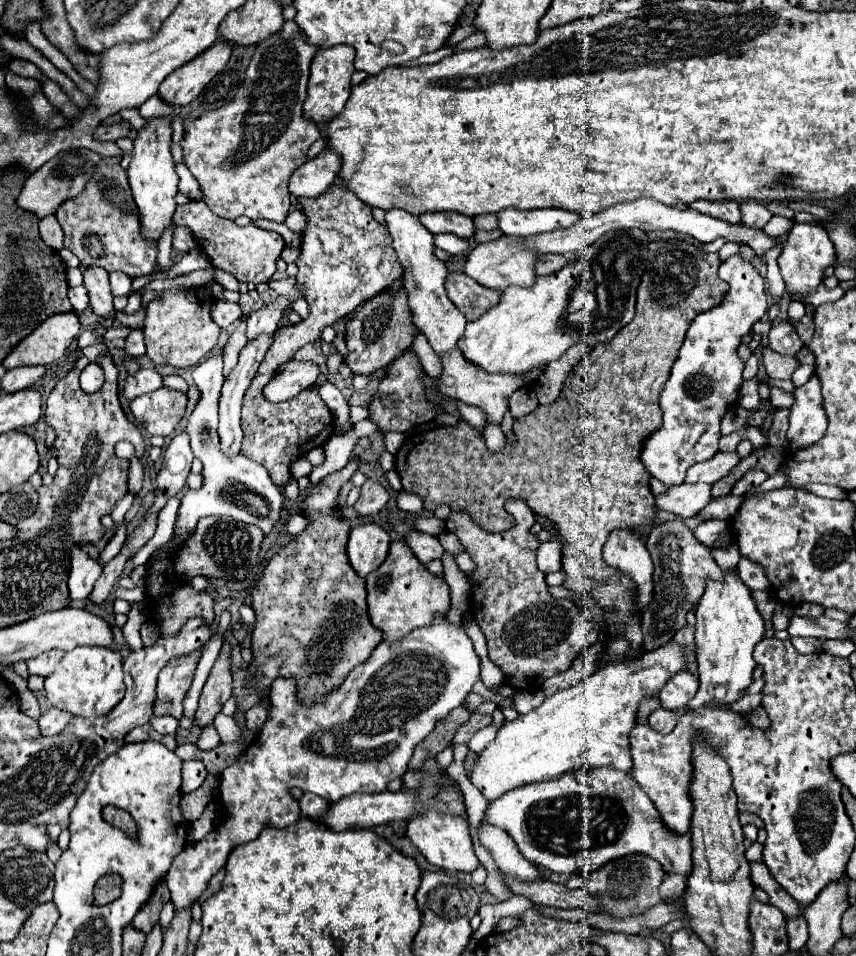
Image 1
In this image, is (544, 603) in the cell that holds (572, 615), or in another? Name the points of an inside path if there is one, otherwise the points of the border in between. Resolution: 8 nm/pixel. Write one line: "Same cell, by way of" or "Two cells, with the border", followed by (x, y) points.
Same cell, by way of (558, 611)

